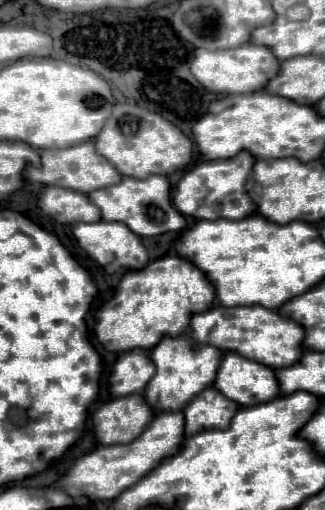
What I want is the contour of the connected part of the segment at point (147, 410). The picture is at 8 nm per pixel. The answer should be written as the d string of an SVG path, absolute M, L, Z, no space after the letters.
M144 395L116 397L92 415L96 439L102 445L130 443L146 429L154 415Z

